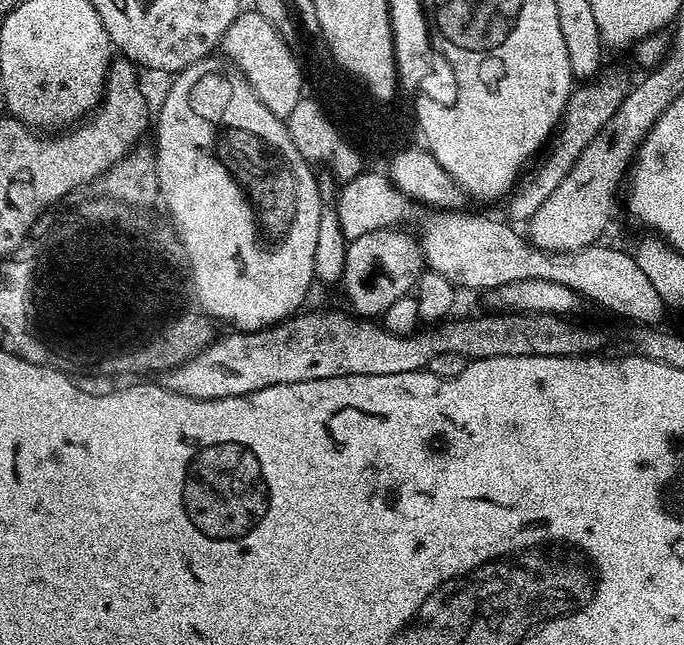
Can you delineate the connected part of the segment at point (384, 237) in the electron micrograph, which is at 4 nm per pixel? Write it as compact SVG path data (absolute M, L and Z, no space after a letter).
M383 228L362 234L351 241L345 250L345 268L342 287L348 291L351 311L361 318L380 318L388 307L415 289L420 273L425 271L420 241L408 230Z

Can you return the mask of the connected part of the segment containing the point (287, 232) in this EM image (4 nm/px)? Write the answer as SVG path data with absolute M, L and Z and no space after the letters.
M209 58L186 66L186 70L175 73L172 89L164 96L160 104L160 117L155 117L156 144L154 151L157 162L157 182L160 184L160 199L170 217L173 229L180 231L180 244L188 255L188 264L192 267L192 288L196 291L196 300L200 303L199 311L213 321L225 320L233 329L242 332L267 330L289 316L295 316L305 307L304 299L317 279L315 272L315 250L318 243L318 224L322 202L320 202L320 184L316 181L313 165L298 154L294 138L290 138L288 125L281 117L274 115L258 98L255 90L248 85L248 80L227 59Z

